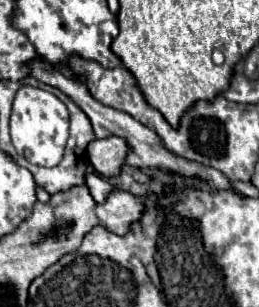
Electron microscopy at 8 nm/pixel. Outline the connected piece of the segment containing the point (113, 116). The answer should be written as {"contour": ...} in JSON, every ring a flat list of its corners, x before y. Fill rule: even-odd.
{"contour":[[34,61,34,63,32,63,32,77,36,77,38,81,42,81,42,83,46,83,46,85,58,87,62,93,66,93,68,97,72,97,72,101,88,115,88,119,90,119,90,123,92,123,92,127,94,127,94,135,96,135,98,139,110,137,110,135,120,135,120,137,128,139,130,147,134,149,134,161,130,161,132,167,138,167,138,169,160,169,160,171,170,173,170,175,172,175,172,173,178,173,178,175,184,175,184,177,198,177,198,179,210,181,210,183,212,183,216,189,220,189,220,191,234,191,236,195,242,195,240,191,236,191,236,189,230,185,230,181,224,177,224,173,220,173,220,171,214,169,214,167,206,167,206,165,200,165,200,163,194,163,194,161,188,161,188,159,184,159,184,157,178,157,178,155,170,153,170,151,162,145,162,139,160,139,152,129,148,129,146,125,142,125,142,123,136,121,136,119,132,119,132,117,130,117,128,113,124,113,124,111,112,109,112,107,108,107,108,105,102,105,100,101,96,101,96,99,90,95,88,87,86,87,82,81,66,79,66,77,64,77,60,71,56,71,50,63,46,63,46,61]]}

